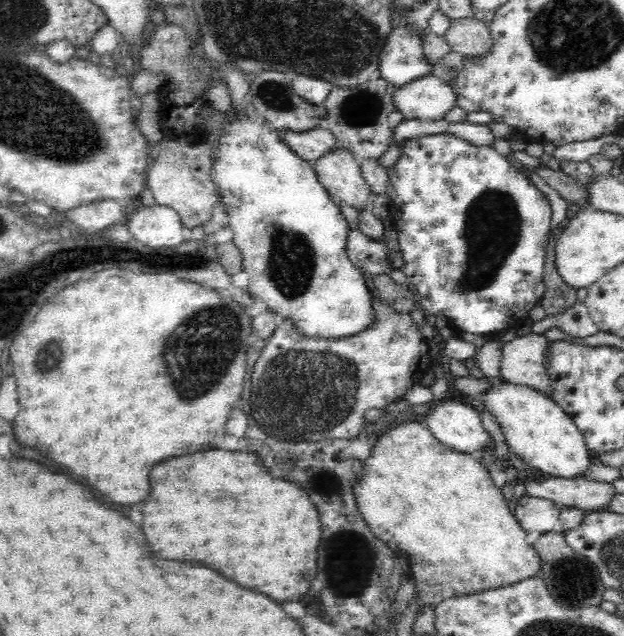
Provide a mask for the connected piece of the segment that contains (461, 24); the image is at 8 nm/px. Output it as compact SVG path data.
M476 17L461 18L460 21L450 20L449 30L444 34L452 52L465 58L483 57L494 46L489 25Z

